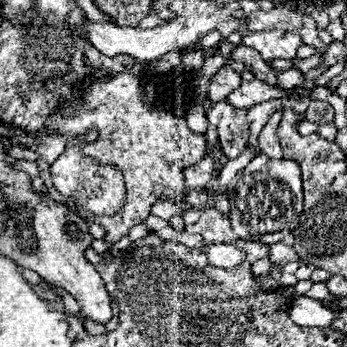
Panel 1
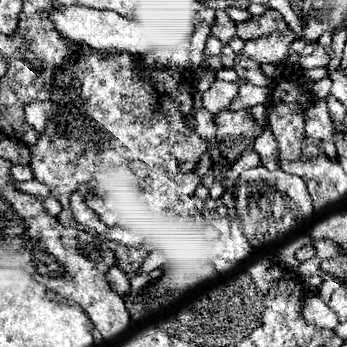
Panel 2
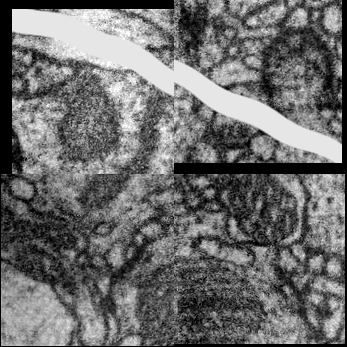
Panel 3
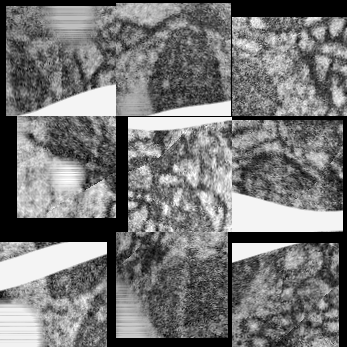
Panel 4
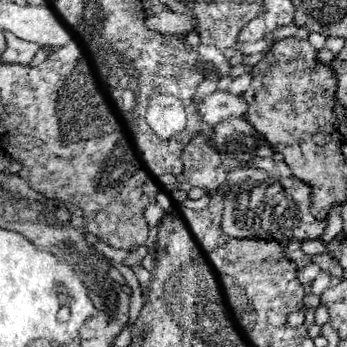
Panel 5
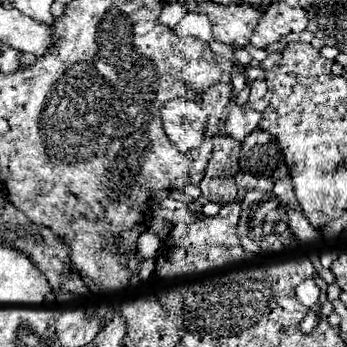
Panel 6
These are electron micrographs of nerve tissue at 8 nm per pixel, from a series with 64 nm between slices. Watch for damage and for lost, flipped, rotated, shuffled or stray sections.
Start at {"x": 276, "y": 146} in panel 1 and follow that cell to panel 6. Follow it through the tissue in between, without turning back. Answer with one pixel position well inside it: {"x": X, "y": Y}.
{"x": 286, "y": 192}

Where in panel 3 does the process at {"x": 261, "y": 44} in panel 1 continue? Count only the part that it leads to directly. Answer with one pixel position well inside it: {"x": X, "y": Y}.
{"x": 268, "y": 16}

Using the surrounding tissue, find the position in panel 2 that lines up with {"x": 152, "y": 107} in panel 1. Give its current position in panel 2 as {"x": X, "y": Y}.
{"x": 145, "y": 115}

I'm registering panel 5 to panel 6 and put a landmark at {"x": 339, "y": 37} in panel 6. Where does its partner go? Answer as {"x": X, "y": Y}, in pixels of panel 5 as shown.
{"x": 331, "y": 22}

